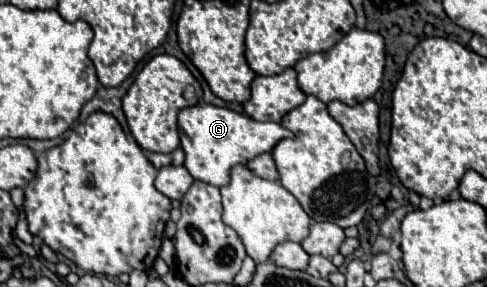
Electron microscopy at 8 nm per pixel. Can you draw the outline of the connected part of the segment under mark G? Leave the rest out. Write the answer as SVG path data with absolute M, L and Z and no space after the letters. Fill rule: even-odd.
M194 105L182 109L178 115L178 131L182 149L186 153L184 167L192 173L194 179L200 179L216 187L228 185L230 169L234 165L248 163L256 155L270 153L278 141L294 137L294 133L284 129L280 123L262 123L250 119L248 115L216 105Z

